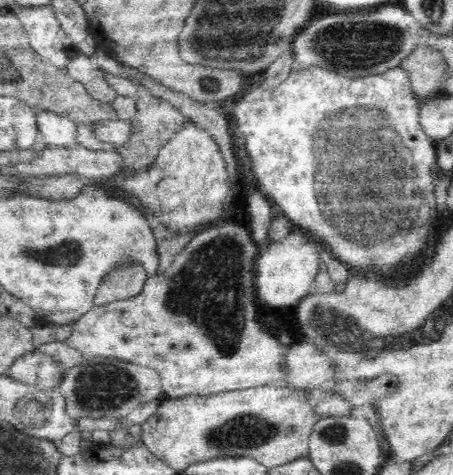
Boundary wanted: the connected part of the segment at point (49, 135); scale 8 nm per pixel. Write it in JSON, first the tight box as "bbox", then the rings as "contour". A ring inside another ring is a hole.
{"bbox":[37,110,80,147],"contour":[[[37,110],[37,128],[40,139],[51,147],[73,147],[80,144],[77,139],[78,123],[65,115],[47,110]]]}

